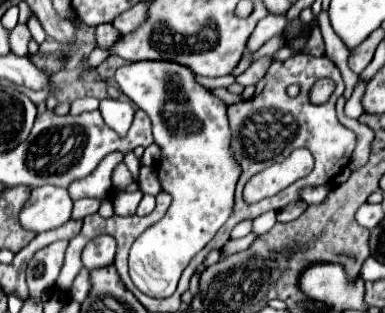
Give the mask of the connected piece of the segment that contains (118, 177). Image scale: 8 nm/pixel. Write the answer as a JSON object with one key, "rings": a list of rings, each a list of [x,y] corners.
{"rings":[[[122,162],[122,164],[118,164],[116,168],[114,168],[114,174],[112,174],[112,184],[114,184],[114,188],[116,190],[126,190],[134,180],[132,180],[132,174],[130,174],[130,170],[126,168],[126,164]]]}

